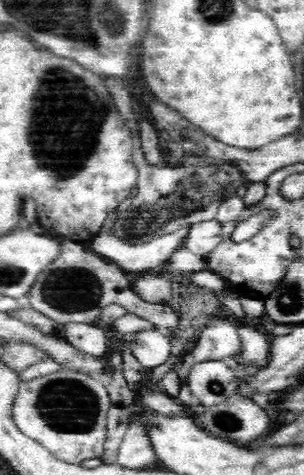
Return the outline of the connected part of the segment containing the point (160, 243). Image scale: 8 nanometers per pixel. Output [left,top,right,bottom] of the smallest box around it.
[87,211,191,276]

